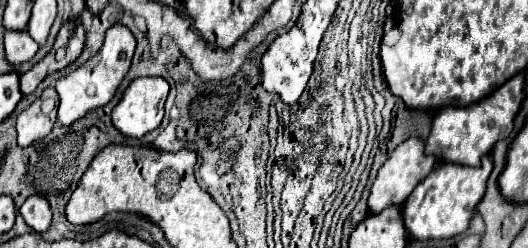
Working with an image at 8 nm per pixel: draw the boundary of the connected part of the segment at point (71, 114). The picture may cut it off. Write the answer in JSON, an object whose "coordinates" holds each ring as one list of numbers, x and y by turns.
{"coordinates":[[123,24,111,26,107,30,107,36,105,36,101,50,93,58,89,58,89,62,71,70,67,76,61,76,55,82,55,88,57,88,59,98,61,98,59,122,63,126,71,126,75,120,83,118,87,112,91,112,99,106,105,106,115,96,119,84,123,82,125,74,129,72,133,52,135,52,135,38,133,38,131,30]]}

